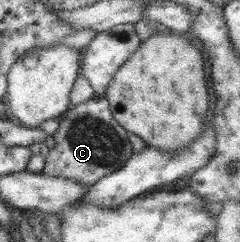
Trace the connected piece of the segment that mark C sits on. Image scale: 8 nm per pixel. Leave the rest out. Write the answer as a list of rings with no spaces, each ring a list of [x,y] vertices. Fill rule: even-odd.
[[[95,95],[84,103],[70,105],[67,111],[60,115],[58,123],[59,128],[52,136],[55,146],[49,149],[44,158],[41,175],[65,177],[89,187],[109,173],[119,170],[119,167],[131,158],[132,150],[127,131],[115,122],[108,101],[103,96]]]

